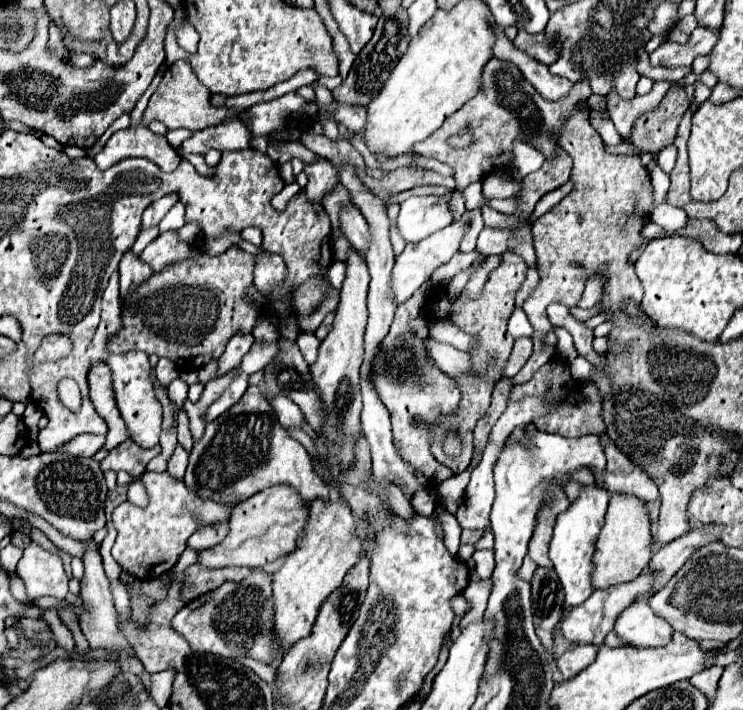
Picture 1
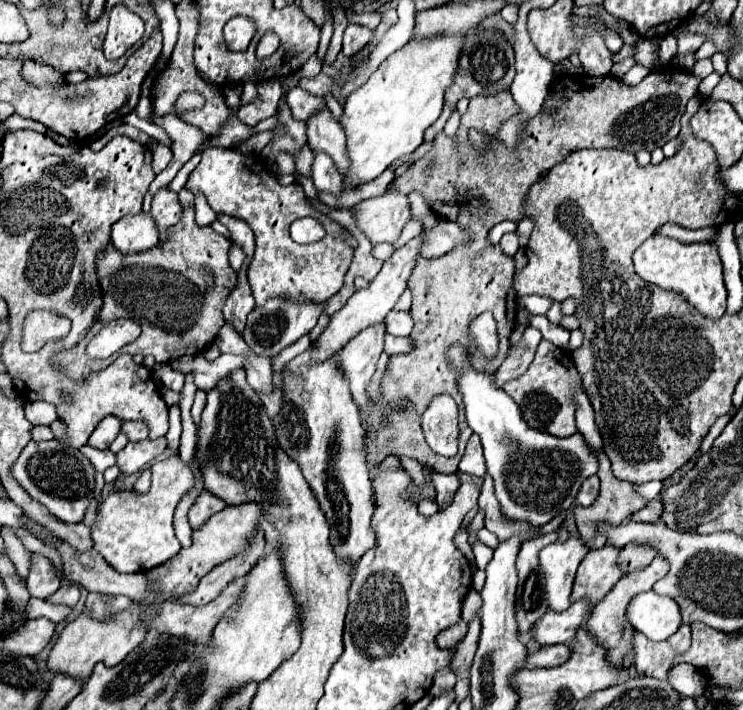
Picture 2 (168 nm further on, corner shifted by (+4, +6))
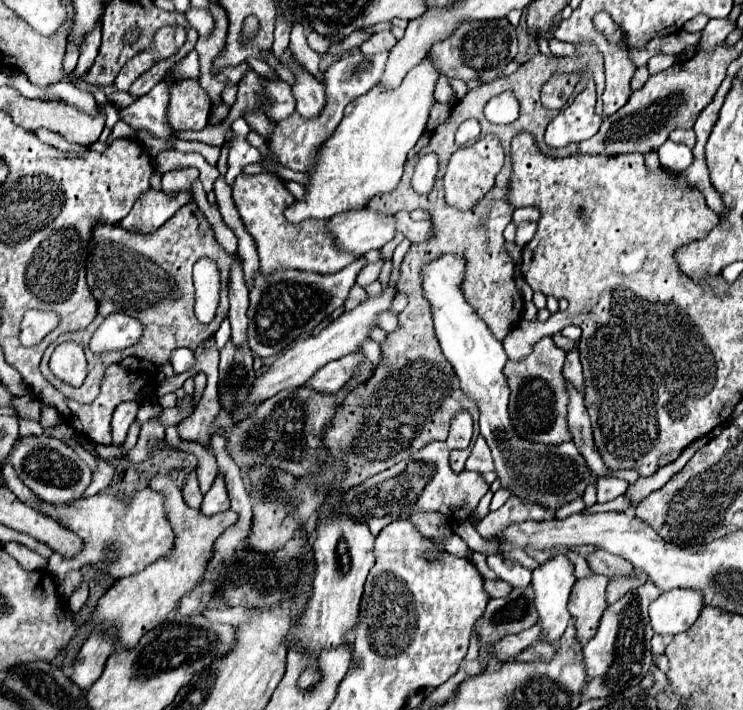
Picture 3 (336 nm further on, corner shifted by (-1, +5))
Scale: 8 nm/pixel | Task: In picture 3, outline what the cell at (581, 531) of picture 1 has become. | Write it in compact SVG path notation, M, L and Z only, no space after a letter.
M557 554L533 570L531 582L535 588L535 608L539 612L539 624L545 630L549 644L555 644L563 636L565 628L569 626L571 614L567 610L567 600L569 600L569 592L571 592L575 580L577 580L575 578L575 566L565 554Z

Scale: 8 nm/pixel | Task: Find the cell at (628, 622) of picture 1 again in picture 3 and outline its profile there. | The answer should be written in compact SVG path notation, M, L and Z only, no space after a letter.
M669 590L649 604L651 626L655 634L681 634L699 616L703 608L703 598L697 590Z

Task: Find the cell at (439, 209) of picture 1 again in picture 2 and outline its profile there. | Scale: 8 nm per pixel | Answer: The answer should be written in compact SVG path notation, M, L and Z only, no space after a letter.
M384 193L360 201L350 207L358 229L370 239L370 243L394 243L402 227L410 221L410 209L406 195Z

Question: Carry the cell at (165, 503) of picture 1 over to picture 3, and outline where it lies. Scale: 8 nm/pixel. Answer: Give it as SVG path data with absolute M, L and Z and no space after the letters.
M143 488L129 498L115 494L97 494L91 498L75 500L67 506L41 506L47 514L57 520L63 520L69 530L73 530L85 544L83 552L71 560L51 554L47 570L53 574L55 582L61 584L71 570L81 570L87 564L103 562L113 578L125 578L135 572L145 570L151 562L171 556L173 530L165 514L165 496L151 488Z

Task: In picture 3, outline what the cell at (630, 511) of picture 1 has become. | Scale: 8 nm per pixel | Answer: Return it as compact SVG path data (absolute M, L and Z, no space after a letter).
M591 574L587 578L579 578L571 590L569 598L569 612L575 616L577 624L577 640L587 642L599 624L603 610L607 608L605 588L609 578L603 574Z

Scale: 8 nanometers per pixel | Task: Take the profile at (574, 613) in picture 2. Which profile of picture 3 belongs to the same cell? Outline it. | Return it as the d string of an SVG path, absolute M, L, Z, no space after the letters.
M539 624L527 628L527 630L519 632L519 634L501 638L501 640L493 646L493 654L495 654L497 660L505 662L505 660L517 656L519 652L523 652L525 648L529 648L529 646L535 644L535 642L547 642L547 640L543 640L543 628L539 628Z

